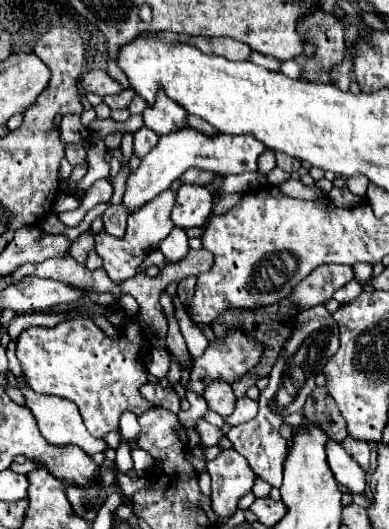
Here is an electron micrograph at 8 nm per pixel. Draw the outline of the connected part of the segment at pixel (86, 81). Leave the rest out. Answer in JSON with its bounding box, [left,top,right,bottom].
[82,71,122,97]

